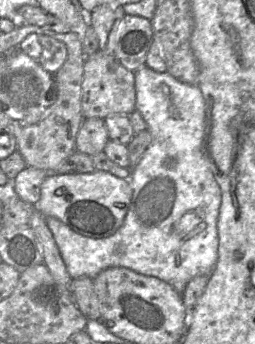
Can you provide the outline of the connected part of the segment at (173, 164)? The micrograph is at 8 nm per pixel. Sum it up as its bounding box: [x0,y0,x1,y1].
[46,66,221,294]

